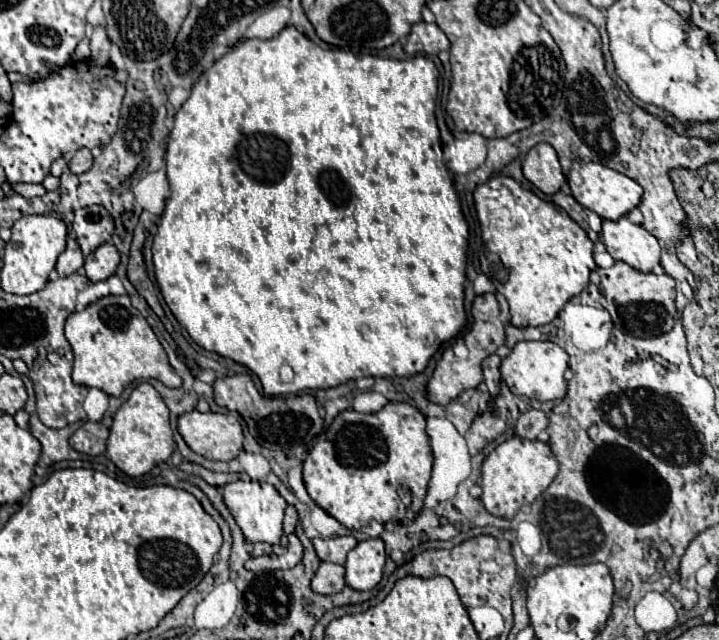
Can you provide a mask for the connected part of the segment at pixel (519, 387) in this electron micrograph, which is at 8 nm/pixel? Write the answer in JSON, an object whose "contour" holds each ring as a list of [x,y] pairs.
{"contour":[[[521,341],[517,343],[511,353],[501,361],[501,375],[507,387],[515,395],[523,395],[537,401],[559,401],[567,393],[565,369],[567,369],[567,353],[551,343],[551,341]]]}

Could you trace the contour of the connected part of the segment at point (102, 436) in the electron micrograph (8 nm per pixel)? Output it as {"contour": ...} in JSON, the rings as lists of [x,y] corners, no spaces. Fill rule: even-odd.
{"contour":[[[87,421],[83,423],[83,427],[79,427],[73,437],[71,437],[71,447],[79,453],[87,453],[91,457],[105,453],[105,445],[107,445],[107,437],[109,437],[109,429],[103,427],[101,423],[95,421]]]}

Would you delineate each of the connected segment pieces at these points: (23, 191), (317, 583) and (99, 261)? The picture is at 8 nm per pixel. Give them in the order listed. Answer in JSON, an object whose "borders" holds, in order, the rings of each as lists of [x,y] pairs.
{"borders":[[[[23,183],[23,185],[13,185],[13,189],[15,189],[19,195],[27,197],[27,199],[37,197],[37,195],[45,195],[45,193],[47,193],[43,185],[25,185],[25,183]]],[[[321,563],[319,569],[315,571],[313,579],[311,579],[311,589],[319,595],[333,595],[339,593],[345,587],[343,581],[343,565],[335,565],[335,563]]],[[[103,243],[99,249],[95,249],[91,255],[85,257],[85,271],[89,281],[105,281],[107,277],[115,275],[115,269],[119,265],[119,251],[111,243]]]]}

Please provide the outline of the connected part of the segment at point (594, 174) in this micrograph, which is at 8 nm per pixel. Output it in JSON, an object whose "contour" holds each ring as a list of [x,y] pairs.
{"contour":[[[579,163],[579,175],[581,175],[581,183],[571,183],[573,189],[573,197],[589,211],[597,213],[601,219],[609,219],[609,221],[617,221],[621,217],[625,217],[631,209],[635,209],[641,203],[643,197],[643,189],[629,179],[623,173],[617,173],[605,165],[599,163]]]}

